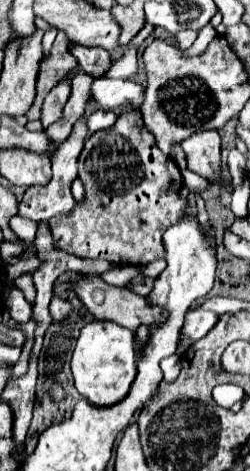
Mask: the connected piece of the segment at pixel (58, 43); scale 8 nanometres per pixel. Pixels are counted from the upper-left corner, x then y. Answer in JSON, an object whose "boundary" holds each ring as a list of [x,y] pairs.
{"boundary":[[[58,33],[52,49],[48,55],[42,57],[40,73],[36,77],[36,99],[32,103],[32,119],[40,119],[40,109],[44,97],[50,93],[50,89],[64,81],[70,71],[78,67],[76,57],[70,53],[70,43],[64,37],[64,33]]]}

